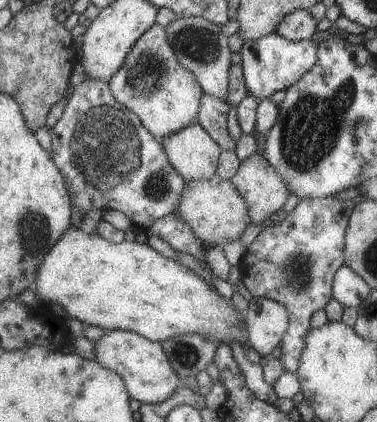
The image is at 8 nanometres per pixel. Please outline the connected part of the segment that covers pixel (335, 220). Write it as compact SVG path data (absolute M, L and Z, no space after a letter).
M334 197L300 199L279 224L272 224L257 234L238 264L241 283L252 297L274 299L287 308L289 326L279 344L281 355L278 356L284 372L295 373L300 366L301 350L304 348L305 334L310 328L308 320L312 312L324 308L329 300L334 300L334 275L344 266L345 231L354 205L350 199L342 201Z

